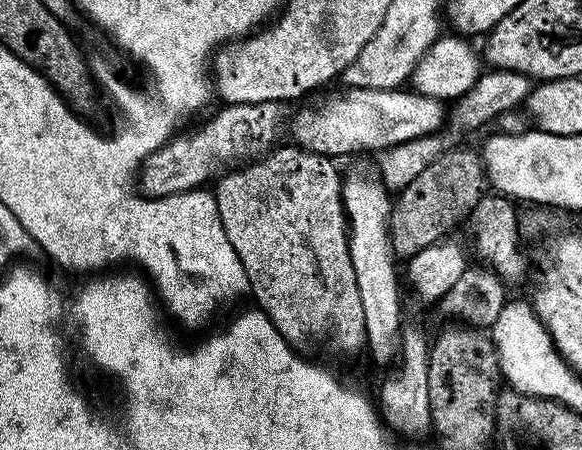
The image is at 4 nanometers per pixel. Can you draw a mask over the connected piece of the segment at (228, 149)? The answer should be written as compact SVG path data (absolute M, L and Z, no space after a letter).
M282 102L228 104L211 117L199 130L189 136L181 134L168 139L166 145L155 150L146 157L137 175L140 195L145 198L164 198L166 195L180 194L196 190L212 181L211 176L230 169L233 165L243 164L256 158L263 157L274 147L275 128L284 120L286 105Z

